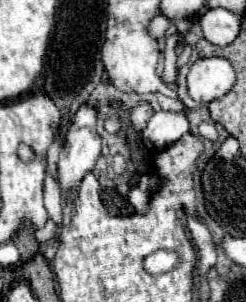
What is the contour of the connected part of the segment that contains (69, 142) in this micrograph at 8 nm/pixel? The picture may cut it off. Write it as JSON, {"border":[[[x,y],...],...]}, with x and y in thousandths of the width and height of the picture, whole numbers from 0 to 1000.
{"border":[[[337,344],[264,450],[264,477],[232,536],[232,603],[272,629],[272,662],[297,662],[337,583],[370,570],[411,517],[411,450],[394,444],[386,344]]]}

